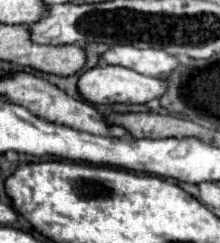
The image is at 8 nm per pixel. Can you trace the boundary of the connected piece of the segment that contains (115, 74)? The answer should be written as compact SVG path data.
M96 65L84 71L78 79L78 93L84 101L92 105L108 105L108 103L146 103L150 99L158 99L166 87L162 87L162 79L138 75L126 67L118 65Z

